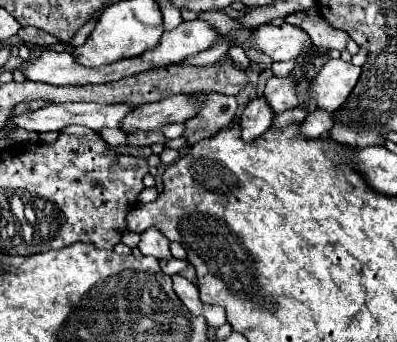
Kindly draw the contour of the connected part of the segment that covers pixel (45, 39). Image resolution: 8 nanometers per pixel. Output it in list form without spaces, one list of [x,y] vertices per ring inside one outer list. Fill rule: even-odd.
[[[31,26],[21,28],[21,30],[17,32],[17,36],[19,36],[23,42],[33,42],[33,44],[39,44],[39,46],[51,46],[51,44],[55,44],[55,40],[57,40],[55,36],[45,34],[43,30],[31,28]]]

